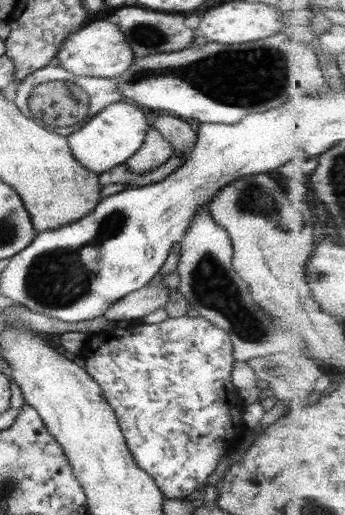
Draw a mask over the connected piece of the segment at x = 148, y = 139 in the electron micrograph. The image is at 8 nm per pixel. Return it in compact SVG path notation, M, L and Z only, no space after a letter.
M148 128L142 147L125 161L126 167L134 175L150 173L164 165L173 154L170 142L156 129Z

